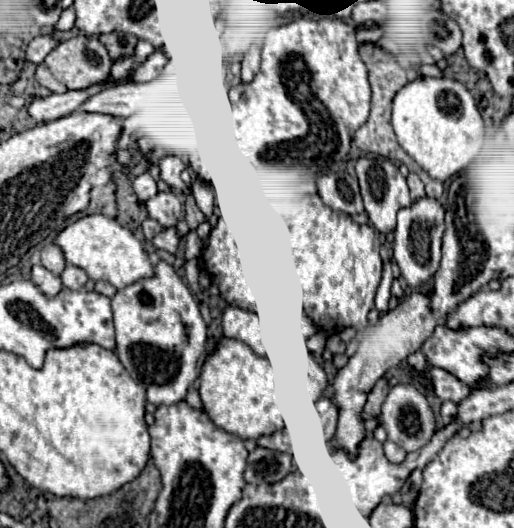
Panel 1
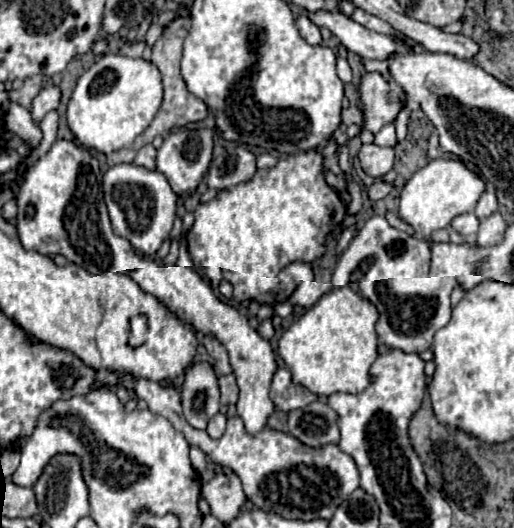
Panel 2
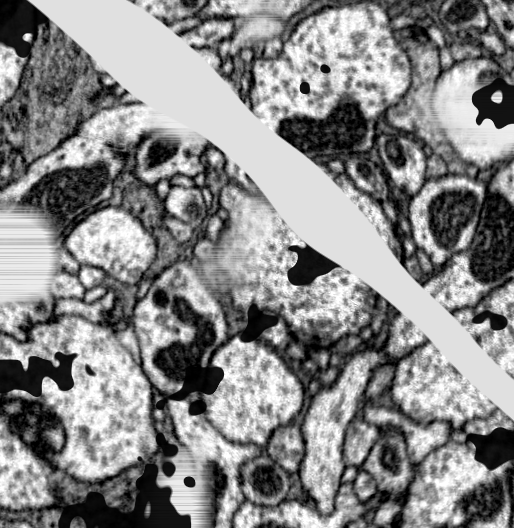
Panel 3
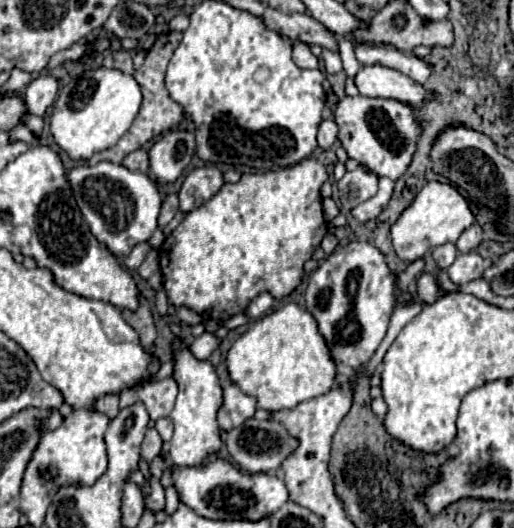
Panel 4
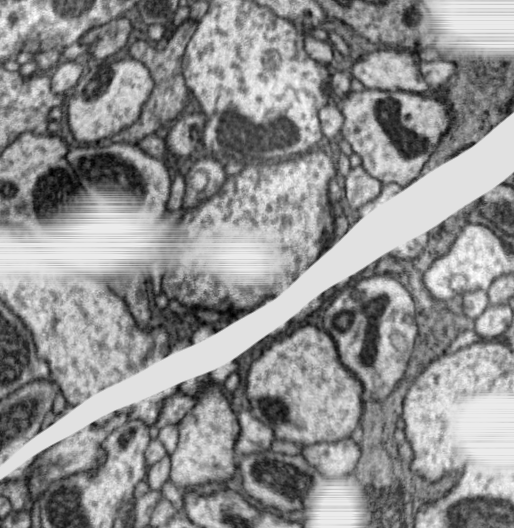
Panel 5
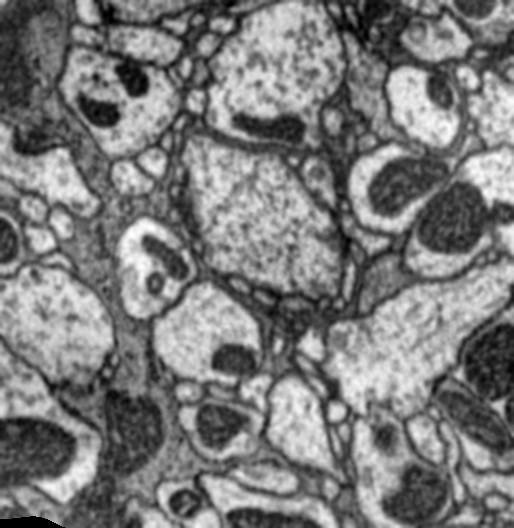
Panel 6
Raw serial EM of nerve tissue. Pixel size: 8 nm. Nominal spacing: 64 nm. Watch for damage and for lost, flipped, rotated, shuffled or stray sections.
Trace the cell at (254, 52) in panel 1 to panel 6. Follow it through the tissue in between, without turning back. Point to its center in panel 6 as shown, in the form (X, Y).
(205, 46)

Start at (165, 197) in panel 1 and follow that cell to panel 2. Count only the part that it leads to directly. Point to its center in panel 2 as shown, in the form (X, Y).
(377, 162)

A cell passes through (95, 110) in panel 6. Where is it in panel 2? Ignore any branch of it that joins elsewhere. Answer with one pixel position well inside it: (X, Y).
(382, 100)

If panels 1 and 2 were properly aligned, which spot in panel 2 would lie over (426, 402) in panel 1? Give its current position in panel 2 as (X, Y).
(178, 376)

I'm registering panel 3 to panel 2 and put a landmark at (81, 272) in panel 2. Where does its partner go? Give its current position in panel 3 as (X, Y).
(505, 285)

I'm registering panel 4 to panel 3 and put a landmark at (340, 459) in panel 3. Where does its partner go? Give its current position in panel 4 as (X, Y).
(173, 411)

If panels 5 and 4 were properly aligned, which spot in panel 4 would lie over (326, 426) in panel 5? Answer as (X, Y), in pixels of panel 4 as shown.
(308, 388)

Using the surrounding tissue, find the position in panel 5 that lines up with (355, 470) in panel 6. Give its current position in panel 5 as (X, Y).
(140, 489)

